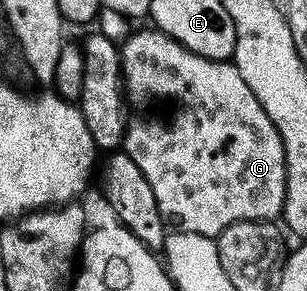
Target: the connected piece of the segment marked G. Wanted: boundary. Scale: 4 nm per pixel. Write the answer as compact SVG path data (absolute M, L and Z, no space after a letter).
M158 29L151 31L132 30L121 43L121 62L123 64L123 86L126 94L131 95L139 103L168 103L171 106L171 116L162 119L159 115L143 115L140 119L128 118L123 132L122 150L133 159L134 164L141 169L145 179L149 181L150 188L156 197L157 209L163 215L164 220L172 228L198 235L218 237L229 225L239 223L243 219L257 219L271 221L283 214L283 202L287 192L287 162L285 161L285 149L273 121L269 121L269 113L261 109L257 97L253 97L253 89L245 85L245 77L235 68L234 62L220 61L218 59L206 59L189 49L185 49L175 39L169 38L166 33Z

